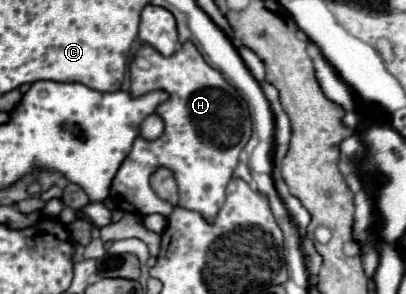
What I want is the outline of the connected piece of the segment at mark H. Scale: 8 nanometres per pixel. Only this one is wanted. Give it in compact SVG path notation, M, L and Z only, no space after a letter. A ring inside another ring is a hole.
M185 42L175 54L163 56L153 46L145 44L131 62L131 94L141 96L151 90L167 90L169 100L157 108L157 114L165 122L165 132L155 142L135 138L133 150L121 164L111 184L111 200L123 212L145 214L171 214L171 204L155 198L149 176L157 166L167 166L179 188L179 206L201 212L207 220L213 220L225 202L225 188L239 162L239 152L251 138L251 118L243 98L237 90L211 68L193 42Z

